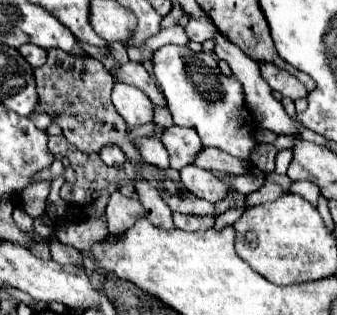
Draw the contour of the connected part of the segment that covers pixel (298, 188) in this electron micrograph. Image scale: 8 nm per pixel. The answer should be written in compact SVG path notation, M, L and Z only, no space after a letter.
M295 181L289 187L291 193L301 195L303 199L307 199L311 205L317 205L317 197L319 197L319 187L315 187L315 183L311 181Z

